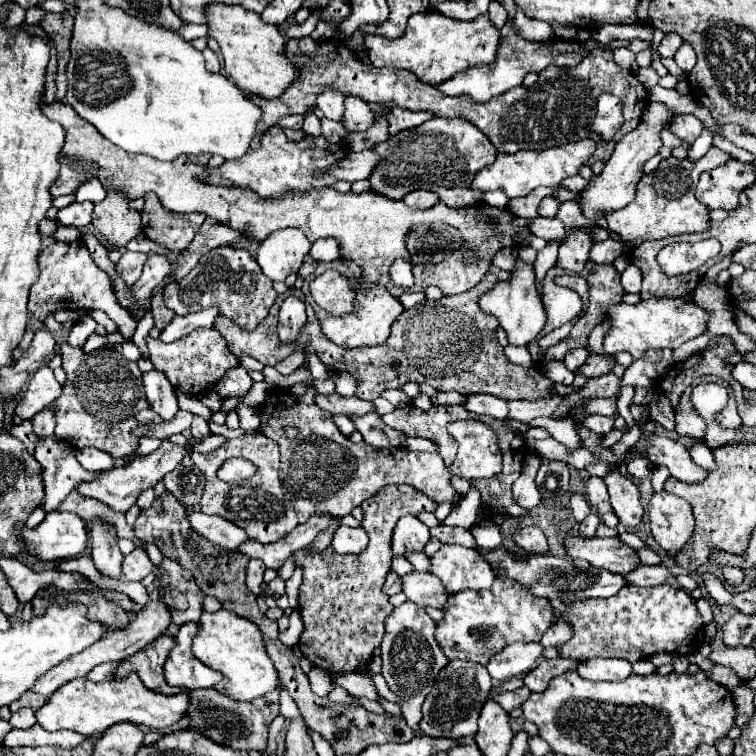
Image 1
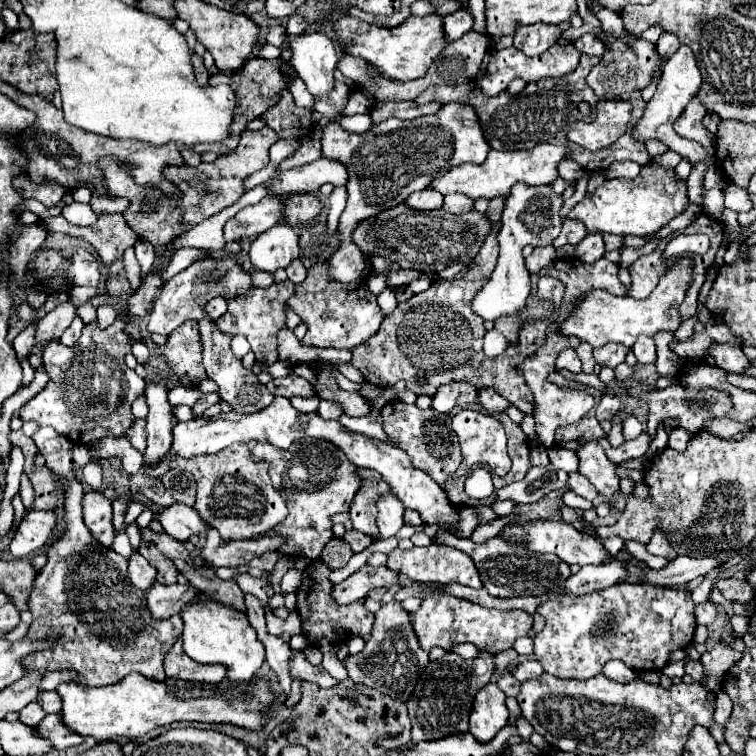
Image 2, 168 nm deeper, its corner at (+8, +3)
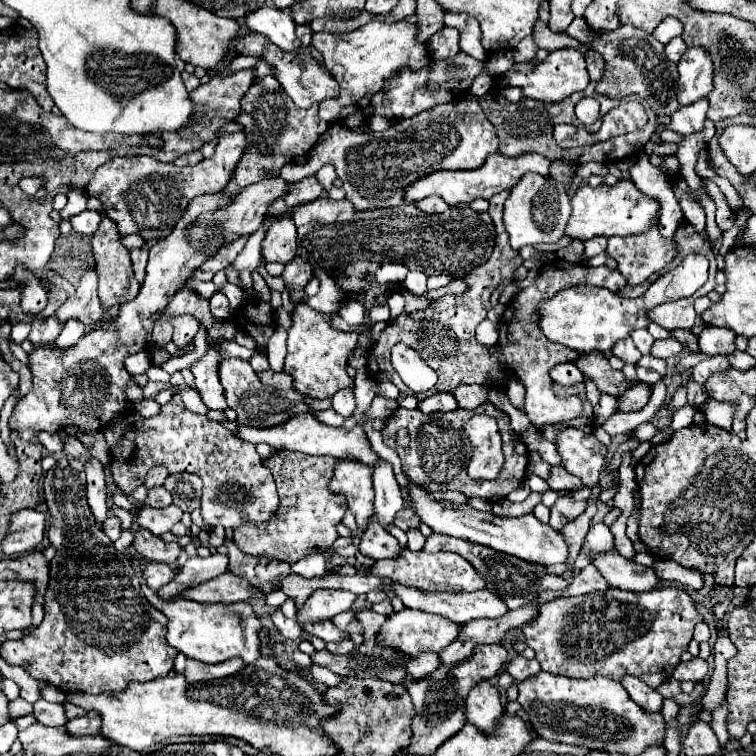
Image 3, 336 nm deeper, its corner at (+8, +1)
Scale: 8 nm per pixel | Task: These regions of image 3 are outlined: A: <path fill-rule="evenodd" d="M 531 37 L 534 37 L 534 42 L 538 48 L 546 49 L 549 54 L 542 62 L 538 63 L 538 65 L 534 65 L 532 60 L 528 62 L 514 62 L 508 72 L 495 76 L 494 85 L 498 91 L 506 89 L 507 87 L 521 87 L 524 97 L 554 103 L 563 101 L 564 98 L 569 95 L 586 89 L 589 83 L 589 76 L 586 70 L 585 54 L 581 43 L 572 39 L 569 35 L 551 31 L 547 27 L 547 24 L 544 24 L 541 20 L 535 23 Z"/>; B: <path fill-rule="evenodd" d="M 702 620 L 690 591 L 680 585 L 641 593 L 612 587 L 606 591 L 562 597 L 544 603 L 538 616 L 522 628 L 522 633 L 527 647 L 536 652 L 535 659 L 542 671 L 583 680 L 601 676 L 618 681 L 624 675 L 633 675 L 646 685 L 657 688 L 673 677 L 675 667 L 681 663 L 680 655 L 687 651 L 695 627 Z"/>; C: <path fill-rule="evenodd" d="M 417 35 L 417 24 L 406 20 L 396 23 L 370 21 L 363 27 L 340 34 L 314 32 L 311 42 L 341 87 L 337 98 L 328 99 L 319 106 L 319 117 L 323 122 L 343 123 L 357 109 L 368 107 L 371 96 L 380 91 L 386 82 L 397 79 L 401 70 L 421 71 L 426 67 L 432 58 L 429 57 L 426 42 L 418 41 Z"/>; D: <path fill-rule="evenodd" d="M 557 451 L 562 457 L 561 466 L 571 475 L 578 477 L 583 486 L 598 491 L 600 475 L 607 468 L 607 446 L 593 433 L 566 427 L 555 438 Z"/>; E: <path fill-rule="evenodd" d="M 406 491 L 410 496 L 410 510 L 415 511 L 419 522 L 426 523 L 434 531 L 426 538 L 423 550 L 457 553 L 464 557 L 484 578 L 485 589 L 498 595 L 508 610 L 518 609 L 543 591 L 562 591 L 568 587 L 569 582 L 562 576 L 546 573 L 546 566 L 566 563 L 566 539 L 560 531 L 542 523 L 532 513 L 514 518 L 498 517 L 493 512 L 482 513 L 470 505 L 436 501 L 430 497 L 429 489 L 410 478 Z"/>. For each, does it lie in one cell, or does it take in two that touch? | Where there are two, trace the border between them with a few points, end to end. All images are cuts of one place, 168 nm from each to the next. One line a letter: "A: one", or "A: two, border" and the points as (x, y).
A: two, border (581, 49), (565, 47), (555, 48), (549, 52)
B: one
C: one
D: one
E: two, border (434, 534), (442, 533), (463, 538), (525, 560), (539, 562), (545, 566)

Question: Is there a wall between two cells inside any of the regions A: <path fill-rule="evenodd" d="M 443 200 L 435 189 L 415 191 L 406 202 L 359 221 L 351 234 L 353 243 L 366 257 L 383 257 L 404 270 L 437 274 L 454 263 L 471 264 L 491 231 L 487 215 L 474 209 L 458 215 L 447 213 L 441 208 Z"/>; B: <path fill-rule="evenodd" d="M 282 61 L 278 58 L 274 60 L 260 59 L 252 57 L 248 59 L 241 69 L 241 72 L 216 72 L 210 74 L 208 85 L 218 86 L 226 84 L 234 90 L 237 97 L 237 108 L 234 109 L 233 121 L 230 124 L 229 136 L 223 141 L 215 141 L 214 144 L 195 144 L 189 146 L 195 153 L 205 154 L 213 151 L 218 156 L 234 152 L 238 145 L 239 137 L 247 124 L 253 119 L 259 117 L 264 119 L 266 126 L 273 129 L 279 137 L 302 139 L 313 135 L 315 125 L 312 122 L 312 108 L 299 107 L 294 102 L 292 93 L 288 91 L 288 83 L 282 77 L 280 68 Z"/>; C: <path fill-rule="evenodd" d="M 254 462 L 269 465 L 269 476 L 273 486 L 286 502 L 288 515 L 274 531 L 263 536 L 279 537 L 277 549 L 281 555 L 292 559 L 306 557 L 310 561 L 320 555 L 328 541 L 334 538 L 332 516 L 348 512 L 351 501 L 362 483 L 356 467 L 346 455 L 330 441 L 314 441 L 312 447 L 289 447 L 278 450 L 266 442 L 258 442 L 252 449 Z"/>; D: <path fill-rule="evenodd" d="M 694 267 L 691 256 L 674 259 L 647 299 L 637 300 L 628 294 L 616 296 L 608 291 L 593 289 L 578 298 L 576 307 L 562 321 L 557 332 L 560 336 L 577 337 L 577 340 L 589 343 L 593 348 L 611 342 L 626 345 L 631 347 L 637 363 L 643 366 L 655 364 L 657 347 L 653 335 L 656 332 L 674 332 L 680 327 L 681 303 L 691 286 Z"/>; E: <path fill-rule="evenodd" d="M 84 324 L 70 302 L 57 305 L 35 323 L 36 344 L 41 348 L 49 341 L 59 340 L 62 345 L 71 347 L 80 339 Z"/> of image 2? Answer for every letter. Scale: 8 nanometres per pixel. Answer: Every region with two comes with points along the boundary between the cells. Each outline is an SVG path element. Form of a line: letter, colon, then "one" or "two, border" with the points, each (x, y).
A: two, border (404, 204), (420, 210), (441, 208)
B: two, border (287, 88), (280, 93), (280, 98), (260, 117)
C: one
D: two, border (652, 337), (640, 335), (633, 342), (631, 348)
E: two, border (77, 316), (61, 333), (59, 340)

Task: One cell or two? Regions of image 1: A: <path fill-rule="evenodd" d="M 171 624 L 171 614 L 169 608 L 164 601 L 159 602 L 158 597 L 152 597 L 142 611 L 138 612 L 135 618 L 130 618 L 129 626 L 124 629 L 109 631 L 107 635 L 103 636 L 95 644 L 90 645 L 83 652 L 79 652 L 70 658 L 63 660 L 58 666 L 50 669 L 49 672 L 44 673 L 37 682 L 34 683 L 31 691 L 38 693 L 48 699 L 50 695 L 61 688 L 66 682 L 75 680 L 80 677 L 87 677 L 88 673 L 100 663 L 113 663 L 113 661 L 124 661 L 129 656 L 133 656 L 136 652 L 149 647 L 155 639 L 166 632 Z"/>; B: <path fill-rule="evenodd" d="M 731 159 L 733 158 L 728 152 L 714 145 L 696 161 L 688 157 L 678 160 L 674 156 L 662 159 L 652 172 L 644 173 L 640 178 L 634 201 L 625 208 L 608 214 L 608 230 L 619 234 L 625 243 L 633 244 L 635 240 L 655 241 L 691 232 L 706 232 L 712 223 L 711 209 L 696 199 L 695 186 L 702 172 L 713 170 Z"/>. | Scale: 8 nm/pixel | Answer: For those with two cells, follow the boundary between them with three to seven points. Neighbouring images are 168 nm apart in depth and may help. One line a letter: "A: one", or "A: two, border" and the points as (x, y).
A: one
B: one

